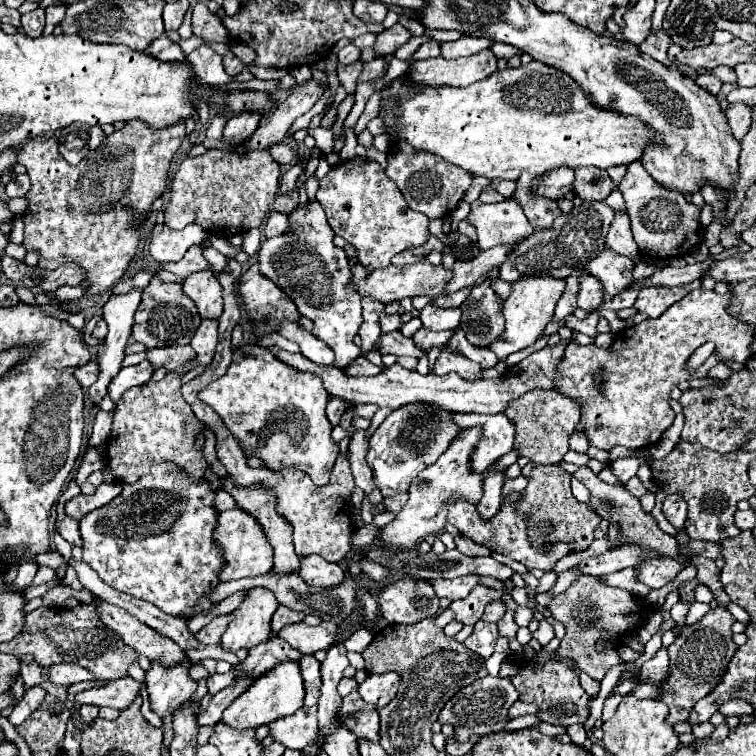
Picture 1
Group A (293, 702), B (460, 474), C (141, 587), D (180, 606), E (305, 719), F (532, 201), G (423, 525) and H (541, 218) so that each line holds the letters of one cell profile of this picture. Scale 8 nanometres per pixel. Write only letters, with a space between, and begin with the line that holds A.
A
B G
C D
E
F H

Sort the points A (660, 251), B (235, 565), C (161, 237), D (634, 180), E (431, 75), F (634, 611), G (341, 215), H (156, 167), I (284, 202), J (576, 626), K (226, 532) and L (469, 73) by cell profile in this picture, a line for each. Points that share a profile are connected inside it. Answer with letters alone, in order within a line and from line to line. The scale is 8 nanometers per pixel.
A D
B K
C
E L
F J
G
H
I

